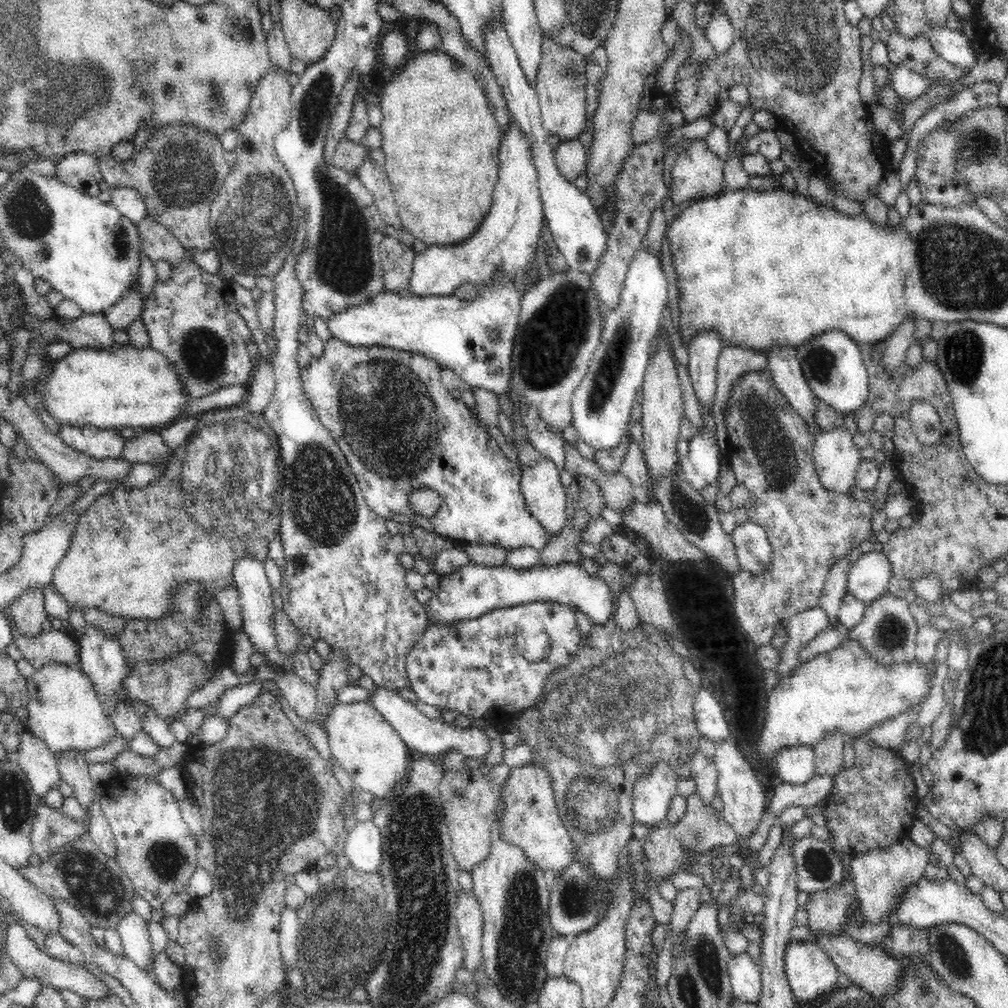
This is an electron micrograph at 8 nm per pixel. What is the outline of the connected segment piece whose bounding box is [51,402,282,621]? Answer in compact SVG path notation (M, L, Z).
M243 402L235 407L224 407L208 409L200 414L200 426L198 431L194 432L185 444L177 446L174 449L174 454L170 456L170 464L168 464L168 472L162 476L162 479L151 482L143 489L126 489L124 486L116 486L108 493L96 498L96 500L84 511L79 518L72 544L64 558L60 560L58 566L54 569L52 574L51 585L56 589L58 595L62 595L62 600L66 601L68 611L72 610L71 606L76 606L78 610L84 608L98 608L102 612L106 612L113 618L123 616L124 618L131 618L134 621L144 619L162 618L166 614L166 610L170 610L172 606L172 599L168 590L172 586L180 586L188 580L197 580L201 582L206 589L207 594L216 595L218 590L222 590L224 586L234 583L233 568L236 558L244 556L246 552L257 556L264 561L267 556L267 549L270 547L271 540L280 535L280 520L278 518L278 505L274 505L274 500L278 500L278 493L276 486L280 484L282 462L278 455L278 442L271 433L270 426L260 416L251 416L248 409L244 408Z

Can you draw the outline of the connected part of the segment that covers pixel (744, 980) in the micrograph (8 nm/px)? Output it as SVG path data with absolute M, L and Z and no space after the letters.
M731 954L728 959L733 994L744 1002L757 1004L762 994L761 965L749 954Z

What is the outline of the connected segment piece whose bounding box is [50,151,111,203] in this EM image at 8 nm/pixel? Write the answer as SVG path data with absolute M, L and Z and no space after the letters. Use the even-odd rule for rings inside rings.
M82 151L66 154L56 164L56 170L50 177L56 177L81 194L111 203L111 188L102 176L97 156Z

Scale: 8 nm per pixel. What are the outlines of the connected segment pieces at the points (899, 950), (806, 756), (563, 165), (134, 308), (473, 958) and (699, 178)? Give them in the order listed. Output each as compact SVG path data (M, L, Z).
M896 926L892 928L892 940L881 946L884 951L894 956L908 956L908 954L926 954L930 951L928 943L928 929L911 926Z
M811 746L784 749L777 758L777 771L784 783L803 785L815 774L815 752Z
M579 137L571 141L562 141L554 151L554 161L558 171L568 183L574 183L587 164L588 149Z
M136 285L127 295L122 297L121 301L105 312L104 315L114 330L124 330L140 318L144 307L140 287L140 285Z
M460 890L455 914L457 915L460 939L464 941L464 949L466 949L464 968L472 973L482 960L481 950L484 928L482 903L476 898L474 890L470 893Z
M705 138L692 140L690 148L675 158L669 199L683 207L698 196L723 193L724 163L708 149Z

